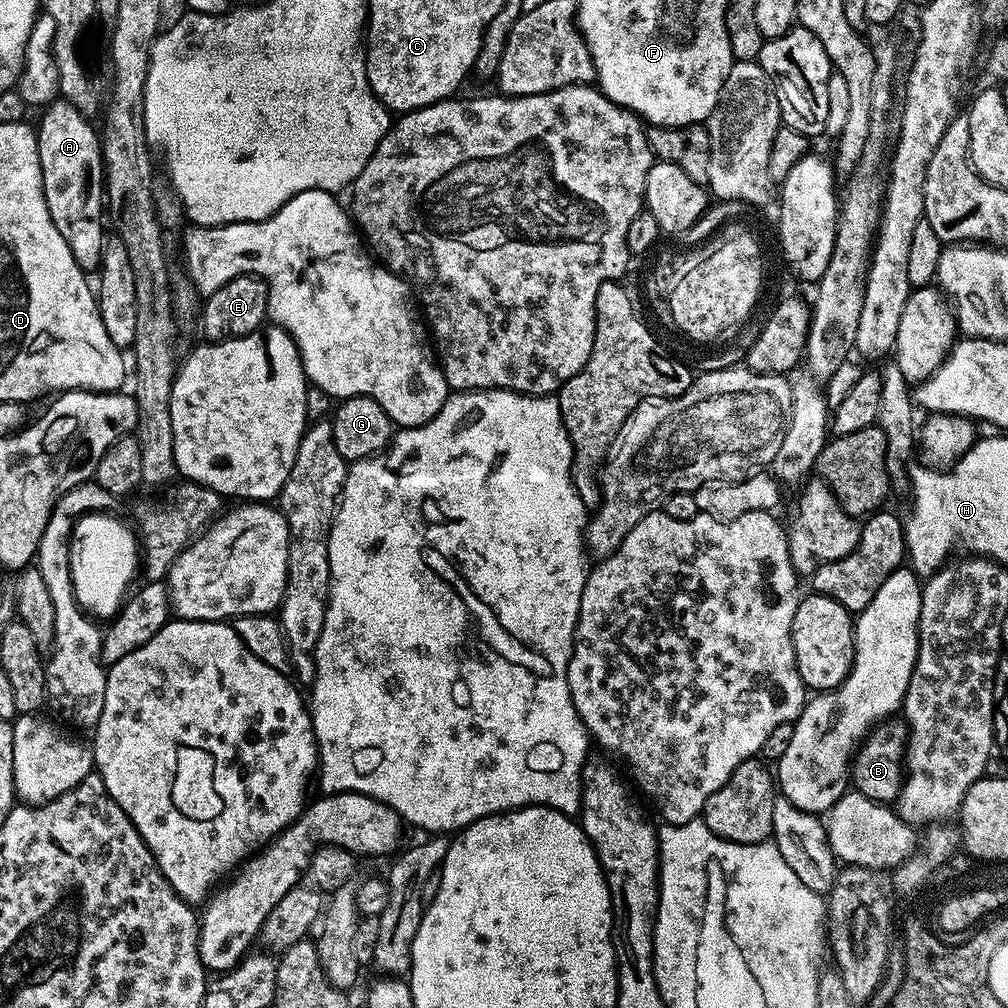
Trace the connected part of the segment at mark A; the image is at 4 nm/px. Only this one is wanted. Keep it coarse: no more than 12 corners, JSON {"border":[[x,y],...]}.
{"border":[[57,98],[36,128],[46,206],[74,262],[99,269],[102,136]]}

